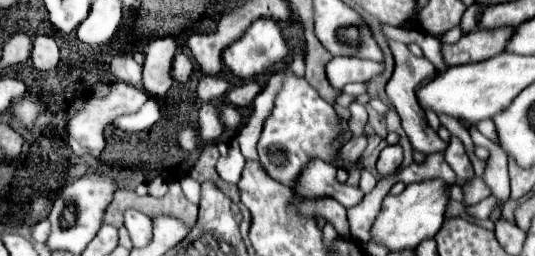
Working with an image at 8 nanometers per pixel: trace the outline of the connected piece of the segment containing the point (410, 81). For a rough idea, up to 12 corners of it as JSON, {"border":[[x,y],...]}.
{"border":[[388,40],[394,72],[386,96],[412,148],[444,152],[428,126],[416,86],[436,72],[402,42]]}

